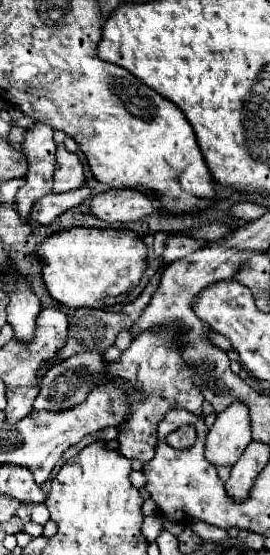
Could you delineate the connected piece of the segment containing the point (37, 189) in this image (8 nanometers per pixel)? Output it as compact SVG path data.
M34 123L26 129L22 141L22 153L28 161L26 185L16 195L16 211L22 219L28 219L32 203L52 191L52 175L54 175L54 129L46 123Z

